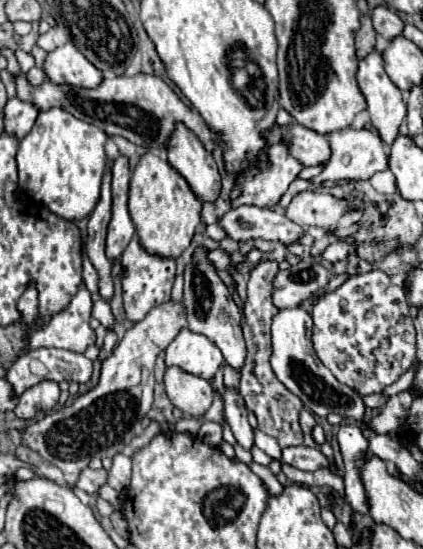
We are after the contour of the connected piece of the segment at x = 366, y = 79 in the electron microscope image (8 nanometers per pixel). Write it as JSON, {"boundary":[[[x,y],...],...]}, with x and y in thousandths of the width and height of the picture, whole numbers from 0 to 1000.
{"boundary":[[[882,93],[877,100],[868,100],[858,111],[849,111],[849,129],[844,129],[844,151],[853,169],[868,180],[868,202],[877,209],[877,224],[882,231],[896,239],[905,260],[924,264],[934,257],[934,250],[943,246],[943,231],[962,209],[962,191],[953,184],[953,166],[920,144],[920,137],[910,133],[905,122],[905,107],[901,97]]]}

